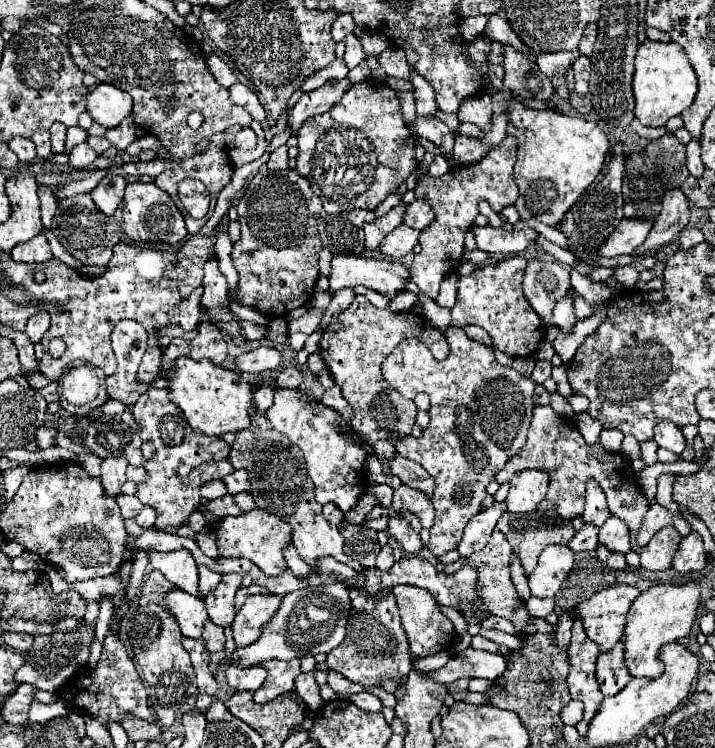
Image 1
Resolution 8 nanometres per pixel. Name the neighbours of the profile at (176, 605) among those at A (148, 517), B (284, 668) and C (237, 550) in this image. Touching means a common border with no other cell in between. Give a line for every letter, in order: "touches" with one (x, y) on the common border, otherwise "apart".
A: apart
B: apart
C: apart

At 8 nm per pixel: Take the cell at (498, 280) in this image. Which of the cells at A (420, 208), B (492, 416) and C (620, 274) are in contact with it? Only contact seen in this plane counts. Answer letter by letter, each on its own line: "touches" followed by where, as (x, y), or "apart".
A: apart
B: touches (456, 326)
C: apart

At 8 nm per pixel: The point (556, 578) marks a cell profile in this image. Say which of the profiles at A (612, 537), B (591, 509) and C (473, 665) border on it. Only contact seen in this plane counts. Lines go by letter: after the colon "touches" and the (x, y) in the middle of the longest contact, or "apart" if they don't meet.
A: apart
B: apart
C: apart

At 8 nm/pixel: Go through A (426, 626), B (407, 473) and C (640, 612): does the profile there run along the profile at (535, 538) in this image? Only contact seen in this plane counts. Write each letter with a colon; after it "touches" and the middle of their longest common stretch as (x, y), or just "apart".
A: apart
B: apart
C: apart

